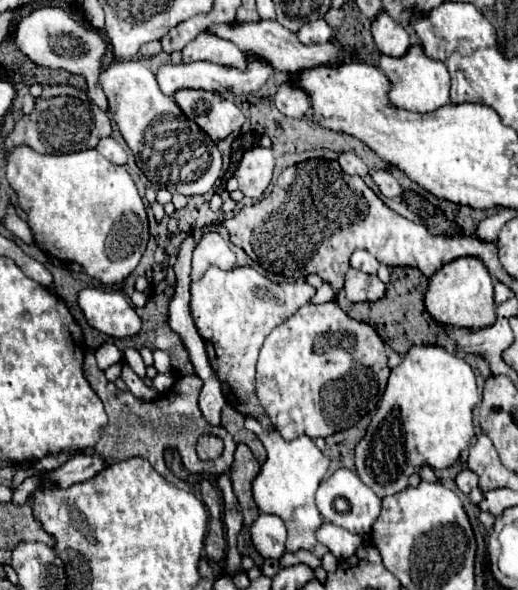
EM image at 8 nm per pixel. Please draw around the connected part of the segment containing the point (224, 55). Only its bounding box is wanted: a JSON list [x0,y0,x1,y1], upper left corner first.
[183,31,245,65]

